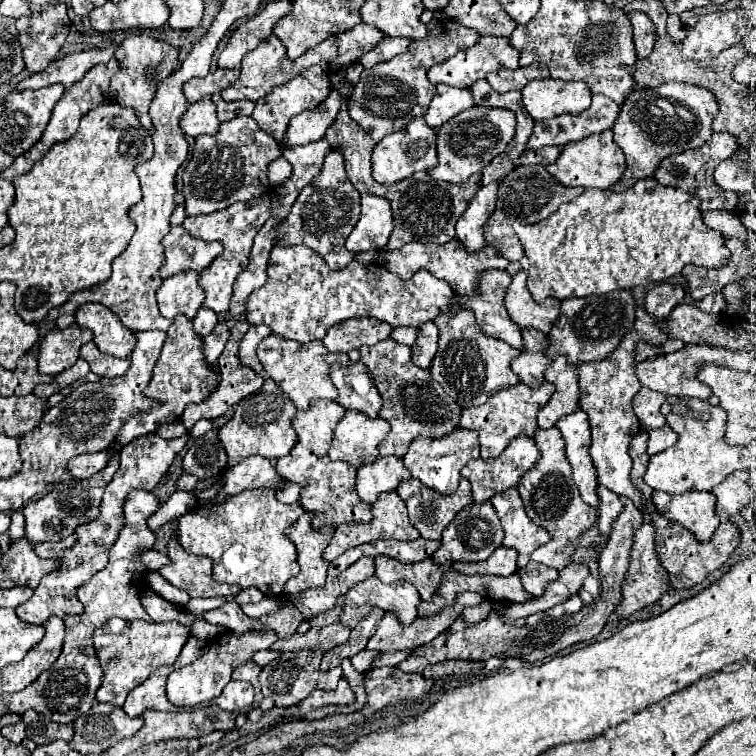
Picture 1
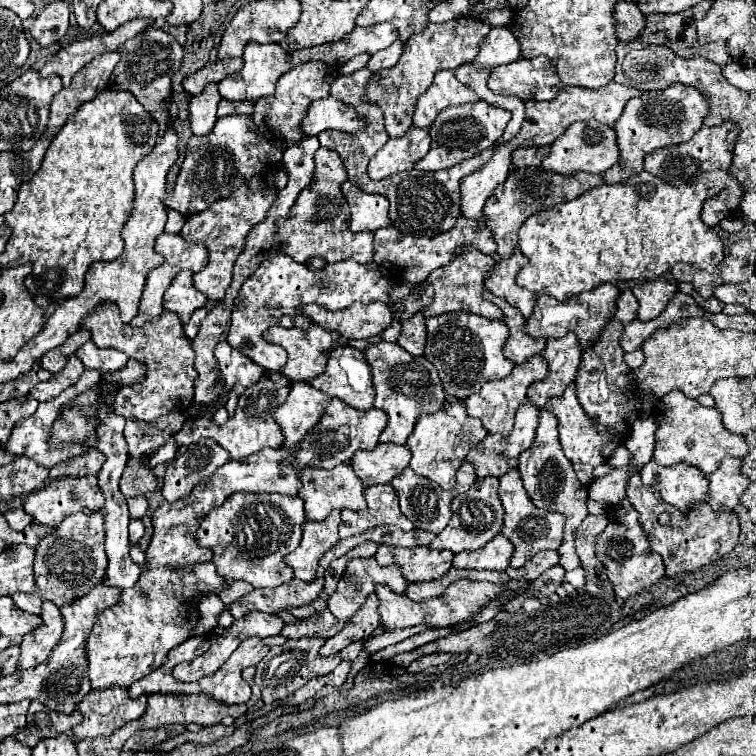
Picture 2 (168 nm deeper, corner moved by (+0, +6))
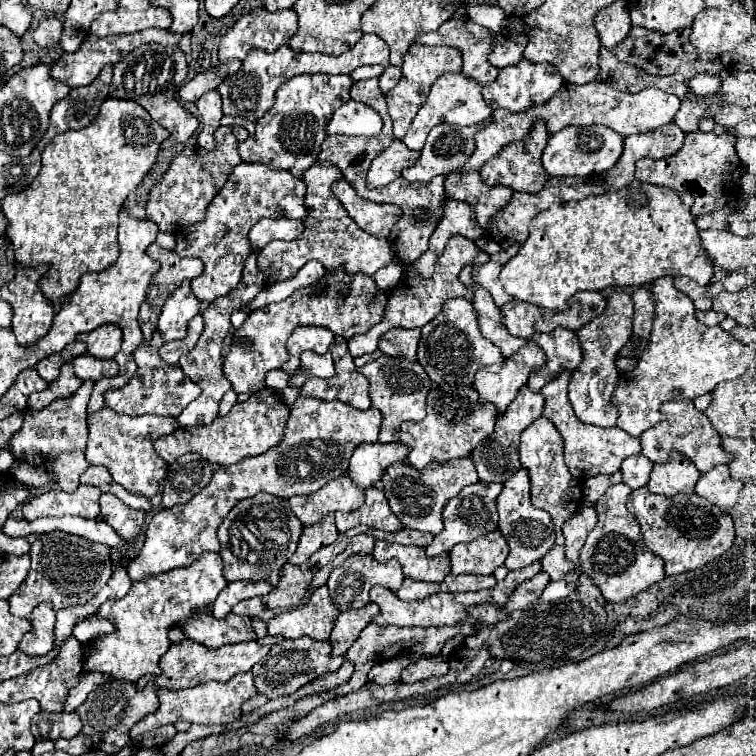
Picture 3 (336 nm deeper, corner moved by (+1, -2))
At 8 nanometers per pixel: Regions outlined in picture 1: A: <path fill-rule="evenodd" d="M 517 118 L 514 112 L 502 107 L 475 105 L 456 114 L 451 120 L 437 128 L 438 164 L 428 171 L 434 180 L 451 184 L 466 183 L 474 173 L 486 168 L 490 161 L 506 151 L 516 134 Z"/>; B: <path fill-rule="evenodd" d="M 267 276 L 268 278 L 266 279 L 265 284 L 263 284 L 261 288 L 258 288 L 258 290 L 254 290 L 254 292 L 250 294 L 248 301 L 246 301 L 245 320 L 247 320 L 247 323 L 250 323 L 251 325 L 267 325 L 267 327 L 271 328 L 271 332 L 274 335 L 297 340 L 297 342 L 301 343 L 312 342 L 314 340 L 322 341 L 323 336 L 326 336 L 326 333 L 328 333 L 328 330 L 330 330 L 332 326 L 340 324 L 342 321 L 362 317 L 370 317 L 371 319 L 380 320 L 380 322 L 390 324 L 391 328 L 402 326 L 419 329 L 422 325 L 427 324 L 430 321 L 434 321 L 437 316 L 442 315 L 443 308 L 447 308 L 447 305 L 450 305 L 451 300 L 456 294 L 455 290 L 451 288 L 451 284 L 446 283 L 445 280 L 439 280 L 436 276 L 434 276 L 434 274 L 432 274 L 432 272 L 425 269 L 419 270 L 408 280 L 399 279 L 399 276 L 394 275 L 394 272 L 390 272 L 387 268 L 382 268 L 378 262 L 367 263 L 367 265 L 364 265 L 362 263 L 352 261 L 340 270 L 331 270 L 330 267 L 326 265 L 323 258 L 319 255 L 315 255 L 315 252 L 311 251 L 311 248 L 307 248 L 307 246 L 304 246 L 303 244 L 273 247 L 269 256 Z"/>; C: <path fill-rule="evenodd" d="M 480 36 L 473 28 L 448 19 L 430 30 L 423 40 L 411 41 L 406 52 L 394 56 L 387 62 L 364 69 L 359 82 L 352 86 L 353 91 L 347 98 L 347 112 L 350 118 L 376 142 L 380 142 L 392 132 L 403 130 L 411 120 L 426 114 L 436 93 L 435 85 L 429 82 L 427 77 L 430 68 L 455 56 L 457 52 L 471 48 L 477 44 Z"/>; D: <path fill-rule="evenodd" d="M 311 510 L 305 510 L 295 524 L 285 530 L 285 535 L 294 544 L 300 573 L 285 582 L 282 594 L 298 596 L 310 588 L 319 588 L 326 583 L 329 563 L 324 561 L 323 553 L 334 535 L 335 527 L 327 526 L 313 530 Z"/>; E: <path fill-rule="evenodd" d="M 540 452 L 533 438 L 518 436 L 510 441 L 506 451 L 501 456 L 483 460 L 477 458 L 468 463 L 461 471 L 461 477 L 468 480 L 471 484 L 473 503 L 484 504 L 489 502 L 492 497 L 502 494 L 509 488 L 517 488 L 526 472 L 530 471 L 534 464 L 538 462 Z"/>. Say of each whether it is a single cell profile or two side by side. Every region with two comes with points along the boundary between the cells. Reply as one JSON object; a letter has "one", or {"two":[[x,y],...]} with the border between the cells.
{"A":"one","B":"one","C":"one","D":"one","E":"one"}

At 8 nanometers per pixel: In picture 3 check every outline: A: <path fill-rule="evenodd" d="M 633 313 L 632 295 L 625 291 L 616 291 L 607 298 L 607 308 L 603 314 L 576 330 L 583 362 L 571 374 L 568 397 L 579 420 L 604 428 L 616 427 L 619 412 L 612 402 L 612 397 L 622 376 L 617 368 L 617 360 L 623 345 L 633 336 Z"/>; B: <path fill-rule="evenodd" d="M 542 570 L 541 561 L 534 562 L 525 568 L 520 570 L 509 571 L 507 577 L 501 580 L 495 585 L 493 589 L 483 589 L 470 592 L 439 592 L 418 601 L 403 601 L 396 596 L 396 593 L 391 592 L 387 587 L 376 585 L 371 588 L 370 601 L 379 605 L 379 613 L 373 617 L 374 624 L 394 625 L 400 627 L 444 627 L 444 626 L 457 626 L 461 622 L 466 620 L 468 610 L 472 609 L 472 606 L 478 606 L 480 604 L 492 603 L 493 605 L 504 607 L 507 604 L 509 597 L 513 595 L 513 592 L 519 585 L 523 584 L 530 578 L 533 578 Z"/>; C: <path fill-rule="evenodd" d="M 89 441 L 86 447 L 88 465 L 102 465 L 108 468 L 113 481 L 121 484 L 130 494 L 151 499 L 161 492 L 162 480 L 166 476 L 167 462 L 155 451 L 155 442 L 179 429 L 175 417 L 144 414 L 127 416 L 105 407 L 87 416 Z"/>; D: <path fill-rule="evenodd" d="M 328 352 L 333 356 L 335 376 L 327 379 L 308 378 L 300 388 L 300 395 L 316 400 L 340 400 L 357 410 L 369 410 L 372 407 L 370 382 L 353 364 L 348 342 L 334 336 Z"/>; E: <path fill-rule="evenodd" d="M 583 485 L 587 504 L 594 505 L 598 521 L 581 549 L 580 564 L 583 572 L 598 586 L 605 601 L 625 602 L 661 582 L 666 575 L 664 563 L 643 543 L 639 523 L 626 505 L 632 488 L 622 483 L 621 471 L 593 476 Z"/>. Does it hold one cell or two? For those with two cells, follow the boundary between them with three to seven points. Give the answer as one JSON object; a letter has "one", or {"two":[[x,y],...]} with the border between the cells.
{"A":"one","B":"one","C":"one","D":"one","E":{"two":[[621,483],[612,484],[592,503]]}}

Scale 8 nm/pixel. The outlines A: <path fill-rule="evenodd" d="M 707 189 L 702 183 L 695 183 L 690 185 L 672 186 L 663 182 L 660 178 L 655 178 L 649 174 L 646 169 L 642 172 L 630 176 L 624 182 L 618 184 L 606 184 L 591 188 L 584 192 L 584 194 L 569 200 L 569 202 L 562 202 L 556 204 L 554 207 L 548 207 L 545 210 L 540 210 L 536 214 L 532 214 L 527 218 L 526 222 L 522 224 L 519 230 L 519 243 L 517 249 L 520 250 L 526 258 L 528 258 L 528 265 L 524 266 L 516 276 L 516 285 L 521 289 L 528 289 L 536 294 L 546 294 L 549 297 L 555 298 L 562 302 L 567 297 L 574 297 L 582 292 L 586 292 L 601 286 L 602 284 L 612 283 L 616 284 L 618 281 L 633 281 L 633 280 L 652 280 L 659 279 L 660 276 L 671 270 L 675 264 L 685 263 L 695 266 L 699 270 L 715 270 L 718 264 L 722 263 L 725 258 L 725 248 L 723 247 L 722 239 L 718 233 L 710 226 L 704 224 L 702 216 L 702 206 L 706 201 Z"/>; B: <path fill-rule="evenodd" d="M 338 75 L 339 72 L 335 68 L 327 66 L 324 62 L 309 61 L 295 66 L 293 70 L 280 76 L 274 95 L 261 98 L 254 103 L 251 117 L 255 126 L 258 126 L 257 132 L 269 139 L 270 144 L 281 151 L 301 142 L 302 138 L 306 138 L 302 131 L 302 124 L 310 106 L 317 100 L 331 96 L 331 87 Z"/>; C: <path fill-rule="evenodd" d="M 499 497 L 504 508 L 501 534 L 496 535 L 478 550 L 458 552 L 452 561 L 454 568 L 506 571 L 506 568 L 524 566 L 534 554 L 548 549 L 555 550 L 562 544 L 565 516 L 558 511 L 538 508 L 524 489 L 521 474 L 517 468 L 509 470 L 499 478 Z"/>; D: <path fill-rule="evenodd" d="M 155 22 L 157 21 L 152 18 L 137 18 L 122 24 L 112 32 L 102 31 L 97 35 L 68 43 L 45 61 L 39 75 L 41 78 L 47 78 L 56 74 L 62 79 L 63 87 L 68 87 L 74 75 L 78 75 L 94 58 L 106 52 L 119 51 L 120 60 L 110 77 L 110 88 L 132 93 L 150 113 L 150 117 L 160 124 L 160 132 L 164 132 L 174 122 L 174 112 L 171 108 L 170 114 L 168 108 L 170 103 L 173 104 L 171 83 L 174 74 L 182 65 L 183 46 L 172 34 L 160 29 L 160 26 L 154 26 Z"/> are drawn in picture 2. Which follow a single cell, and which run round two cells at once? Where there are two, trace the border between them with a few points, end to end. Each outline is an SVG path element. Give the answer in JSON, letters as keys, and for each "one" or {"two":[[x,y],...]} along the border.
{"A":"one","B":"one","C":{"two":[[501,534],[513,545],[514,549],[509,560],[510,566]]},"D":{"two":[[153,26],[149,26],[137,33],[119,50]]}}

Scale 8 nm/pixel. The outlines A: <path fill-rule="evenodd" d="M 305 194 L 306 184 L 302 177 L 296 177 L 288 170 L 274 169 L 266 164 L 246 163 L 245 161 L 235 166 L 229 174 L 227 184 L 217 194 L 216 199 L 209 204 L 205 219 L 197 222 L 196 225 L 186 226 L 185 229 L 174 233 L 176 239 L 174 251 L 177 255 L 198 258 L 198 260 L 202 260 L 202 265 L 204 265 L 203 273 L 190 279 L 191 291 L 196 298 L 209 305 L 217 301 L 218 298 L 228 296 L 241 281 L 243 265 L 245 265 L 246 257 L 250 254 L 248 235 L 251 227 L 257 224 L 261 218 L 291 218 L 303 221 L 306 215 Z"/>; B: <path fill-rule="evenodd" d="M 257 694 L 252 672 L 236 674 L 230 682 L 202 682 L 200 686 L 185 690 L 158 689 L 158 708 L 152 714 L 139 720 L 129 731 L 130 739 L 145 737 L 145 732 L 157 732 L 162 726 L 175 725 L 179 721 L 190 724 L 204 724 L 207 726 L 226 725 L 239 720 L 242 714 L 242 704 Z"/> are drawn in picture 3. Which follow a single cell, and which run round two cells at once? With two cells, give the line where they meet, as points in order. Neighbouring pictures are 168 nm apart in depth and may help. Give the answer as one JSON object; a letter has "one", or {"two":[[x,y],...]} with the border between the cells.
{"A":"one","B":"one"}

